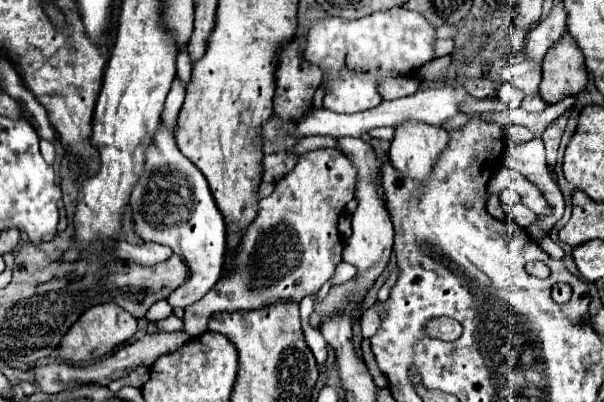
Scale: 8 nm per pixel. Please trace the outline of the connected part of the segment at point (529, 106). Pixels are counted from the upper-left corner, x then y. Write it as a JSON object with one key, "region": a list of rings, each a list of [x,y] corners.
{"region":[[[535,91],[535,93],[529,93],[529,95],[525,95],[525,99],[523,99],[521,107],[529,112],[535,113],[545,110],[548,107],[548,104],[543,101],[543,97],[539,97],[539,91]]]}

